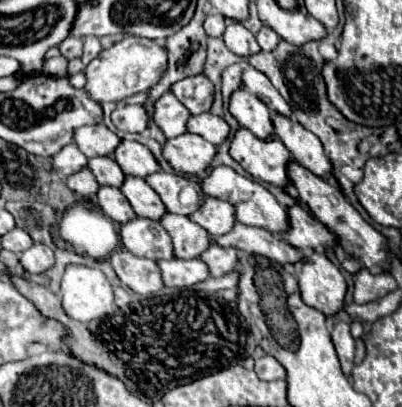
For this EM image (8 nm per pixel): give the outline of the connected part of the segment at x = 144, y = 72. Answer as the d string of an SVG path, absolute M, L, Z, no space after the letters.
M127 36L121 42L113 44L107 50L101 50L97 58L93 58L85 68L85 92L95 102L119 102L137 92L149 90L157 84L157 76L161 76L161 68L165 68L165 50L163 46L151 42L149 38Z

